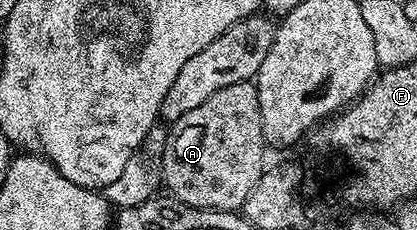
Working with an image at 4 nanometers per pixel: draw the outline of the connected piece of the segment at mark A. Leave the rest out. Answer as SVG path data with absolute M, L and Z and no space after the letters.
M253 82L216 89L208 101L169 124L162 160L162 179L179 203L202 211L237 212L260 181L268 144L260 125L260 97Z

